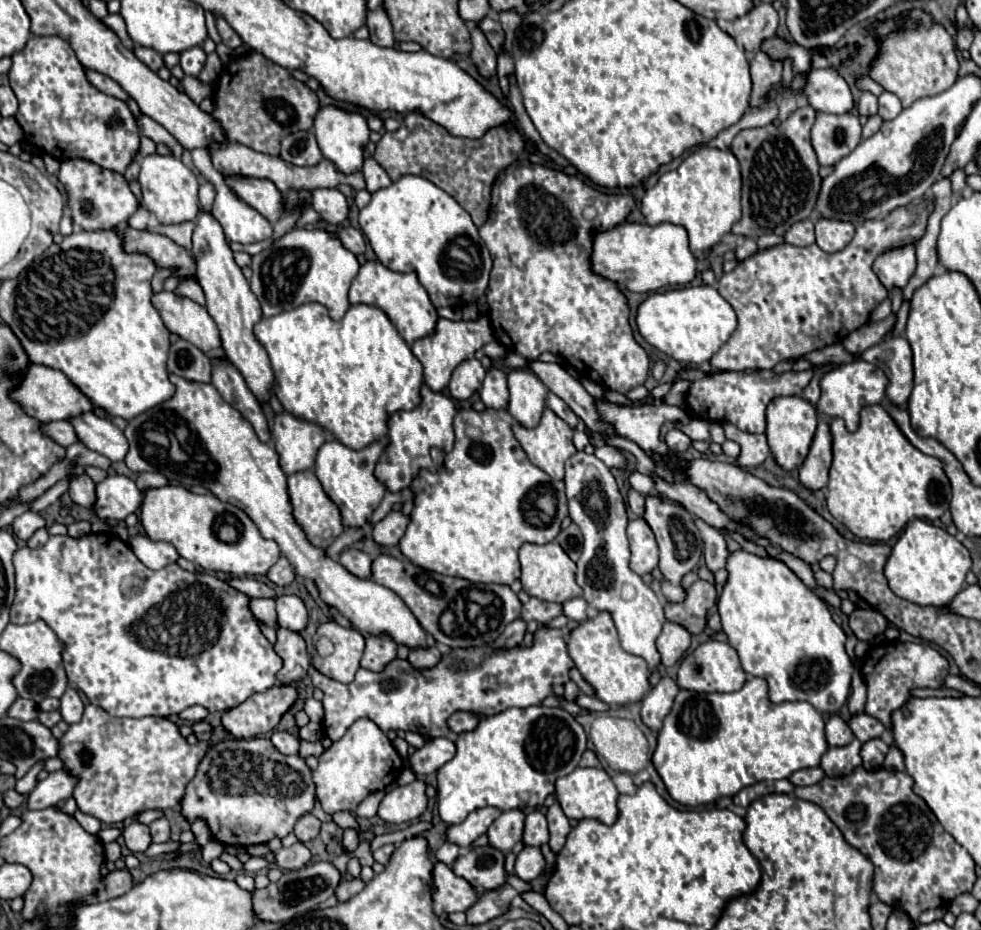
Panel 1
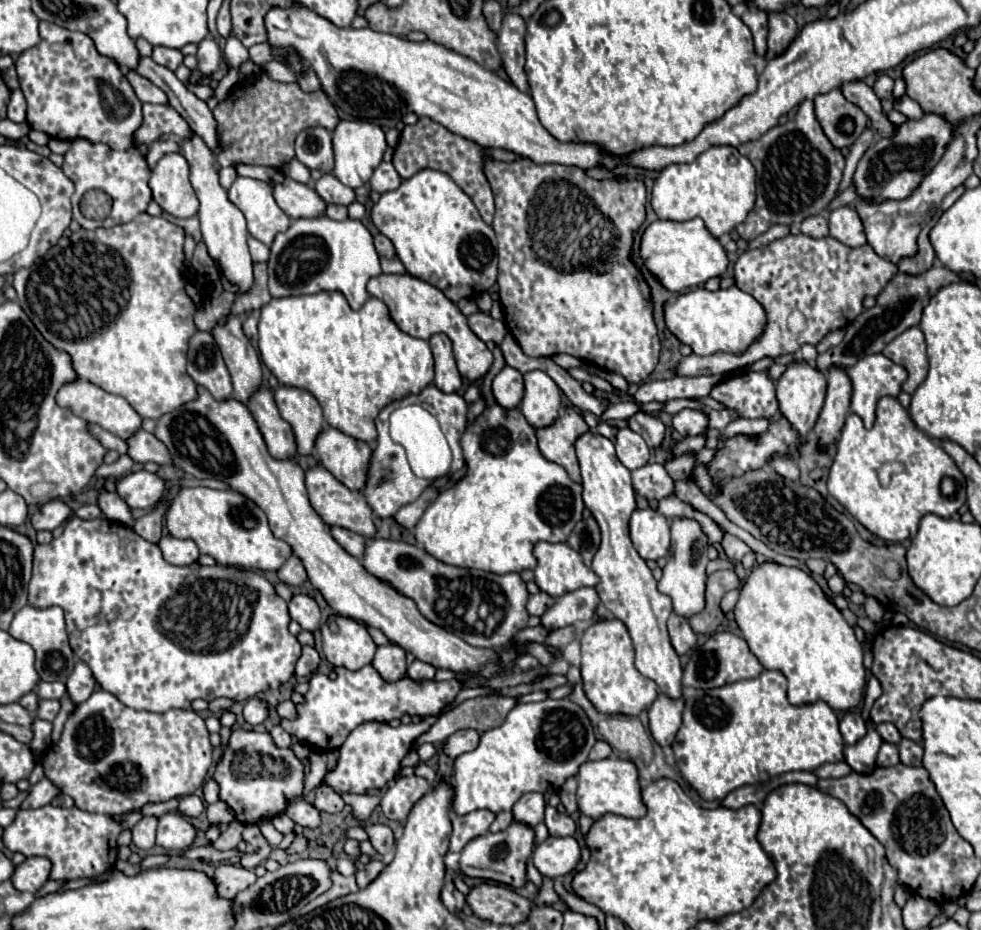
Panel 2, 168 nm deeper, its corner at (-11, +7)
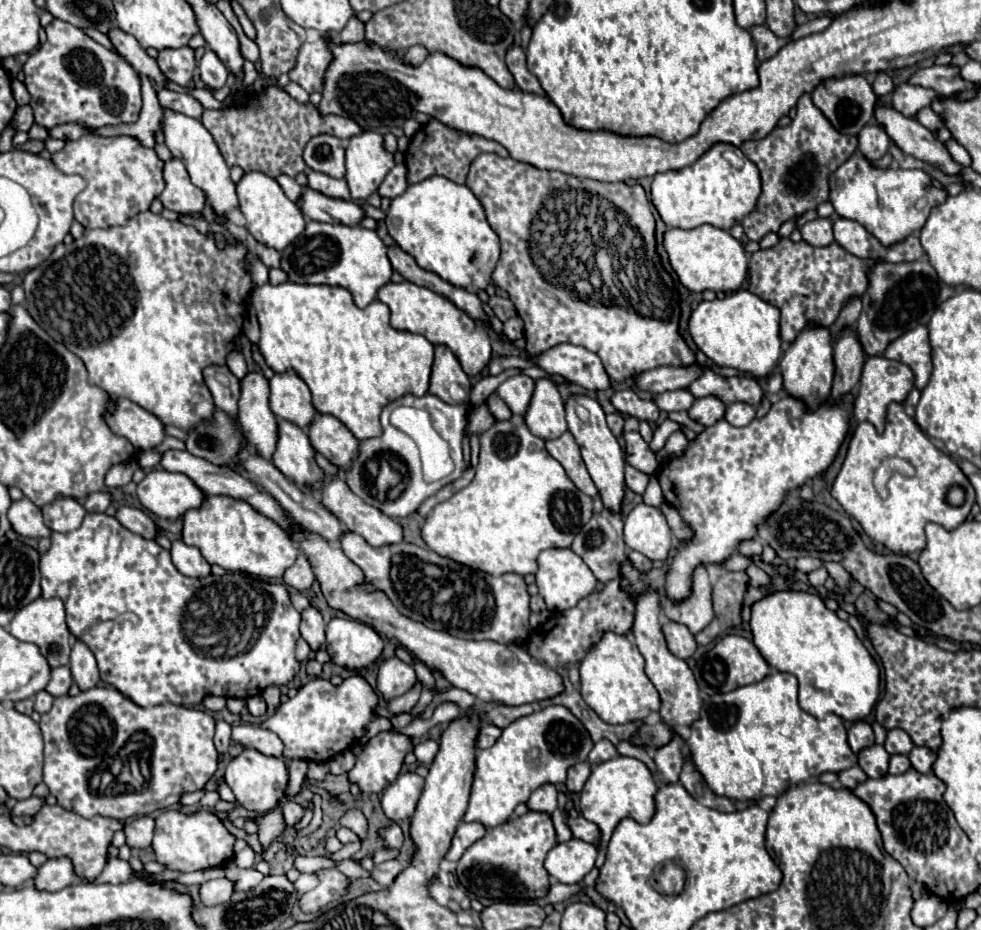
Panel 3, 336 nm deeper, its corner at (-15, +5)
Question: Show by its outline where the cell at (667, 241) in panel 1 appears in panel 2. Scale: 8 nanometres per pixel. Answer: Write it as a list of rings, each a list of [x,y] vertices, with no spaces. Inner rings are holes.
[[[702,218],[688,222],[652,222],[642,236],[640,256],[646,260],[648,270],[662,282],[662,286],[672,292],[684,292],[688,288],[704,284],[710,278],[720,278],[728,268],[726,250],[722,248],[720,240],[708,232]]]

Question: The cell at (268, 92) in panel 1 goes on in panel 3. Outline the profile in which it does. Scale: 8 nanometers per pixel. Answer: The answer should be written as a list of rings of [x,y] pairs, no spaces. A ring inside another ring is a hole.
[[[268,86],[262,94],[252,94],[244,102],[220,110],[204,110],[202,124],[216,140],[228,168],[240,166],[244,172],[262,172],[272,178],[278,174],[296,176],[306,170],[302,148],[310,138],[318,134],[332,134],[340,140],[348,140],[362,132],[354,120],[336,114],[322,116],[318,106],[312,102],[300,104],[278,86]]]

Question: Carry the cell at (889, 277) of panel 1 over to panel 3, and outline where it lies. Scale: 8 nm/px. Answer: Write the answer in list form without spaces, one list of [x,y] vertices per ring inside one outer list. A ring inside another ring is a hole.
[[[854,154],[830,176],[830,200],[836,214],[864,224],[884,248],[888,248],[888,244],[900,244],[900,240],[906,240],[914,230],[920,230],[924,220],[928,220],[928,212],[946,198],[946,188],[936,188],[924,170],[876,170],[862,154]]]

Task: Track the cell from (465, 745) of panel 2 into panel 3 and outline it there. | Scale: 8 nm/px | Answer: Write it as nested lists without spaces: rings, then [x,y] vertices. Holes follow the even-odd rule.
[[[482,724],[480,732],[478,732],[478,738],[476,738],[476,748],[490,748],[498,740],[500,732],[502,730],[492,726],[492,724]]]

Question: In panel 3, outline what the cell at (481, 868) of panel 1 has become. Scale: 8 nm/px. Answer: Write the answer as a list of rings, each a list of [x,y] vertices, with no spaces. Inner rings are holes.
[[[526,812],[524,816],[488,828],[486,836],[476,840],[458,860],[456,876],[472,894],[492,900],[526,902],[542,898],[548,892],[548,872],[544,858],[558,844],[552,820],[544,812]]]

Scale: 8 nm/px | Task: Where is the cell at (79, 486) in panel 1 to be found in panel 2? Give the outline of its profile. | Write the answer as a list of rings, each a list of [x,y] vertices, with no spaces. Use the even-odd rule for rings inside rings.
[[[100,492],[98,496],[98,506],[102,510],[102,514],[112,520],[112,522],[118,522],[122,526],[128,526],[132,528],[134,526],[134,516],[132,516],[132,510],[130,506],[118,496],[118,494],[110,494],[110,492]]]

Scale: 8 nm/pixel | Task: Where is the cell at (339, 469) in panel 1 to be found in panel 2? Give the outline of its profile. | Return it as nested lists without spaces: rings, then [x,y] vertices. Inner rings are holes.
[[[326,426],[316,438],[314,450],[320,464],[330,470],[350,490],[364,486],[364,470],[368,470],[368,458],[372,450],[366,442],[356,440],[338,428]]]

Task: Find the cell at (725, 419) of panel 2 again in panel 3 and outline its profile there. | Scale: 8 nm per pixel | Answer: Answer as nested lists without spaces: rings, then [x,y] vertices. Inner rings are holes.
[[[734,402],[734,404],[726,406],[726,416],[724,416],[724,420],[728,420],[732,426],[750,424],[754,418],[756,418],[756,410],[754,410],[750,404]]]

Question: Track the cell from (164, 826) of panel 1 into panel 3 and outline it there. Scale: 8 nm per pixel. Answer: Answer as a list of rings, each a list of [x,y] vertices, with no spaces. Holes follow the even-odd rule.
[[[164,810],[156,816],[152,848],[156,852],[158,862],[166,864],[170,870],[192,872],[192,870],[218,866],[218,864],[226,862],[228,858],[232,858],[234,842],[236,842],[236,838],[232,834],[228,834],[222,820],[210,810],[200,810],[194,816],[186,816],[178,810]]]

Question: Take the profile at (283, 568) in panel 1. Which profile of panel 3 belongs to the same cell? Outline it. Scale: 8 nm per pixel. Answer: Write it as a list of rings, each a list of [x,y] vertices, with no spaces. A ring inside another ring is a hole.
[[[298,554],[296,562],[286,570],[284,582],[286,582],[288,586],[300,590],[300,592],[304,592],[304,590],[308,590],[308,588],[312,586],[312,582],[314,582],[314,572],[312,572],[312,568],[310,568],[310,564],[308,564],[308,560],[306,560],[304,554]]]

